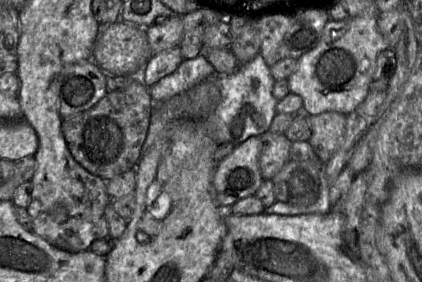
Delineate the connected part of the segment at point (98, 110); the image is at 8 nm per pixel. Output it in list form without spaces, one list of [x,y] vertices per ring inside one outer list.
[[[138,80],[118,90],[109,91],[92,108],[64,119],[61,131],[75,159],[91,174],[108,181],[130,169],[135,169],[147,137],[153,100],[149,88]]]

